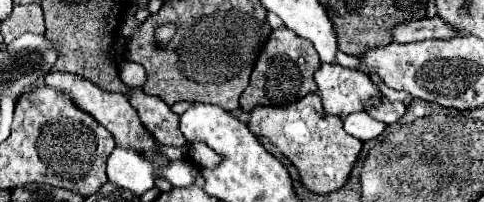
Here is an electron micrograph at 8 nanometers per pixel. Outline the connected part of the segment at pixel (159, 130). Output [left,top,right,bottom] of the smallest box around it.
[129,87,185,147]

